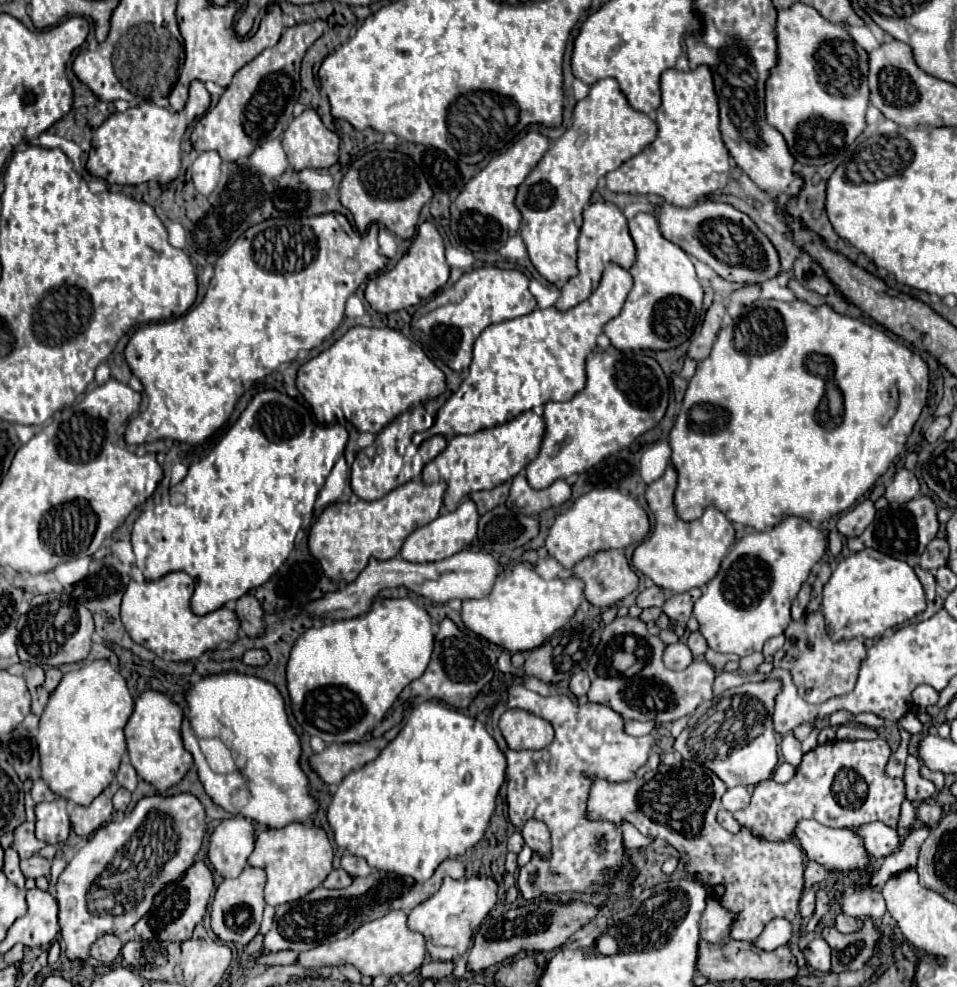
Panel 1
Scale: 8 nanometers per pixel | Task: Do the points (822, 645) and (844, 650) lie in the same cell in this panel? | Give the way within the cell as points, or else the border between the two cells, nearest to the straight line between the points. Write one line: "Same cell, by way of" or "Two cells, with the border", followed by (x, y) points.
Same cell, by way of (835, 654)

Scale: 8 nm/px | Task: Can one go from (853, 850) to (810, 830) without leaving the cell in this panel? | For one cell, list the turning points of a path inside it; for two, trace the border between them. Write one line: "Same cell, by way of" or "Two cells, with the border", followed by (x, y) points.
Same cell, by way of (842, 853)

